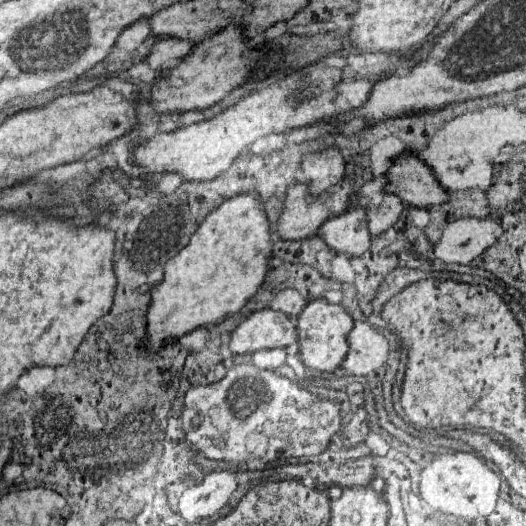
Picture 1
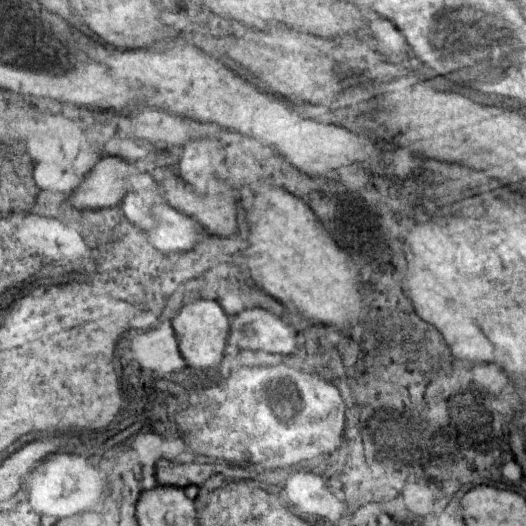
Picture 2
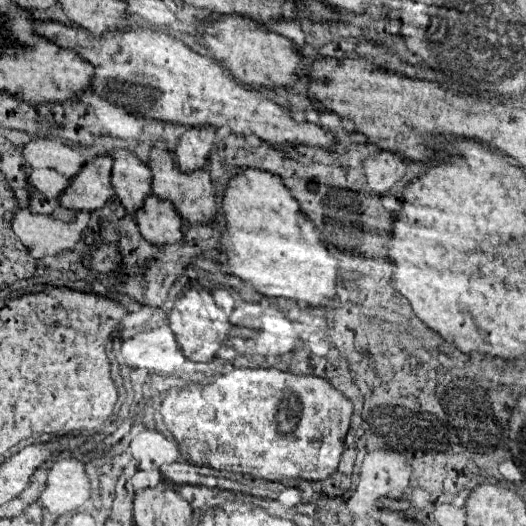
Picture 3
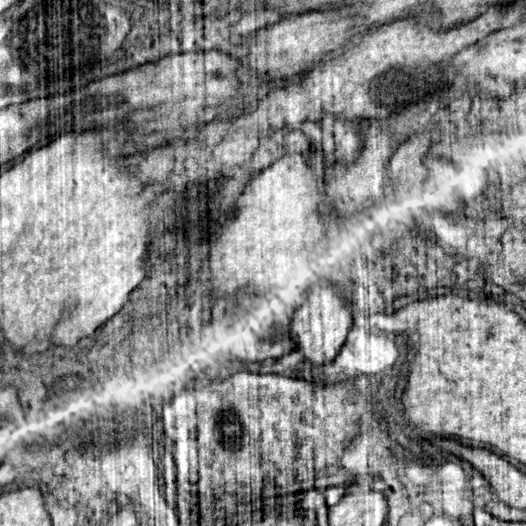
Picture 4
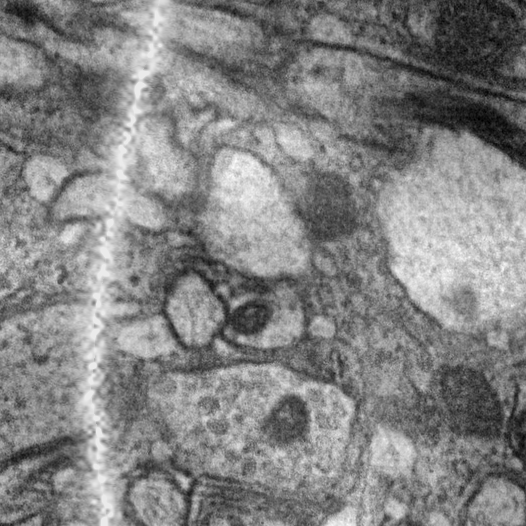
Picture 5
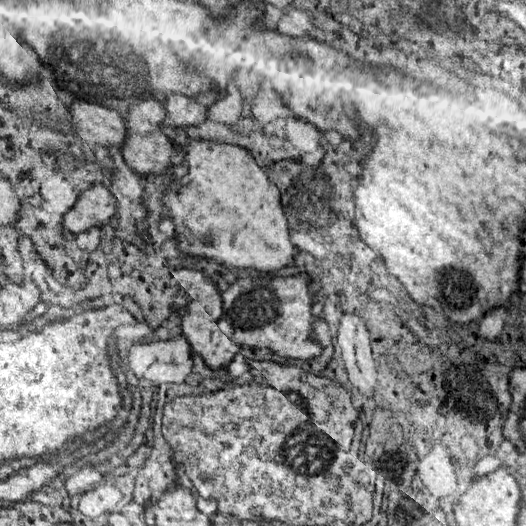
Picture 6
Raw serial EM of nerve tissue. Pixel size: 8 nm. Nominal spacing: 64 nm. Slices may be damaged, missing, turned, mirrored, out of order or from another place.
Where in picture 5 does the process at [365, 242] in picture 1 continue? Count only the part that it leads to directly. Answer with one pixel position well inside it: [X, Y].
[149, 212]

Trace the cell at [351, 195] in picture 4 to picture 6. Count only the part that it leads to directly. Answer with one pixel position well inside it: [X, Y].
[147, 150]

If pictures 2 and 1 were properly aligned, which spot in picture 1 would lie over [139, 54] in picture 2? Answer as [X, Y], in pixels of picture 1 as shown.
[386, 54]

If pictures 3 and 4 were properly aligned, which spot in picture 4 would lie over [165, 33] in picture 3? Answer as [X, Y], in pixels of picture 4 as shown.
[368, 28]

